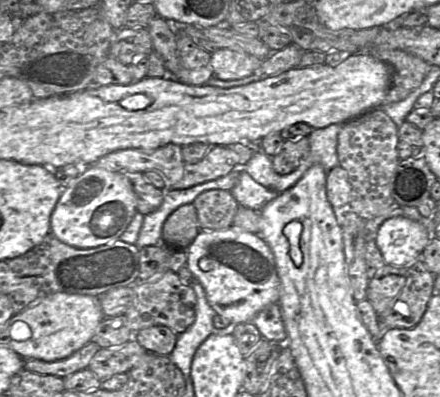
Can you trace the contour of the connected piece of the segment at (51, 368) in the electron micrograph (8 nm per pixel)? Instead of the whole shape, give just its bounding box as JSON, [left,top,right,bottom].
[23,340,100,378]

